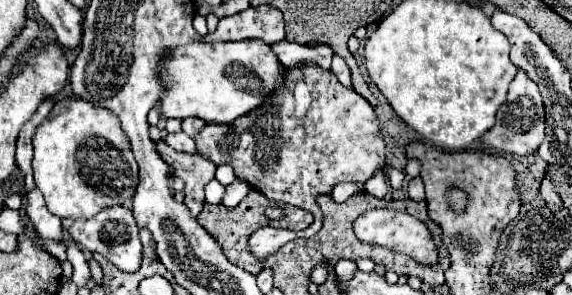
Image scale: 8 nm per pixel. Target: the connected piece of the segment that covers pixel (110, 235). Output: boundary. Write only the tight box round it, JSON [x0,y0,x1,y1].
[68,206,142,274]

